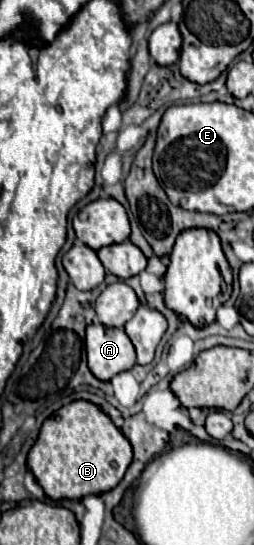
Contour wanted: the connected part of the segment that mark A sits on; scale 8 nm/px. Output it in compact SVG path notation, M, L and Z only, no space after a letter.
M91 323L87 327L85 351L91 373L101 381L109 381L113 375L135 365L135 347L123 327L101 327L101 323Z

